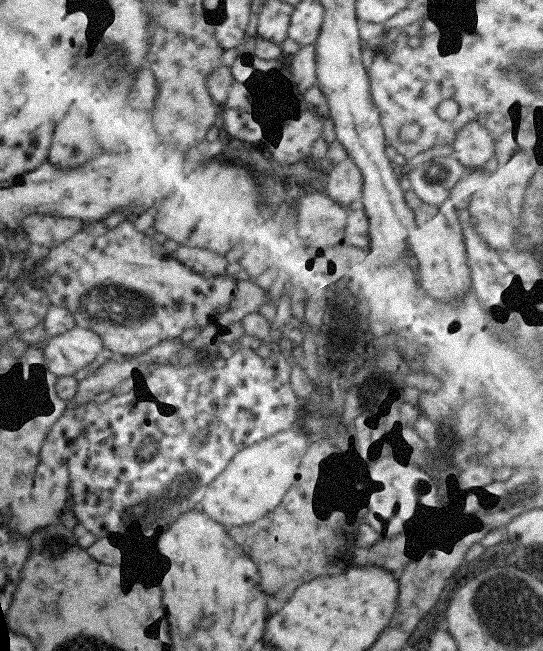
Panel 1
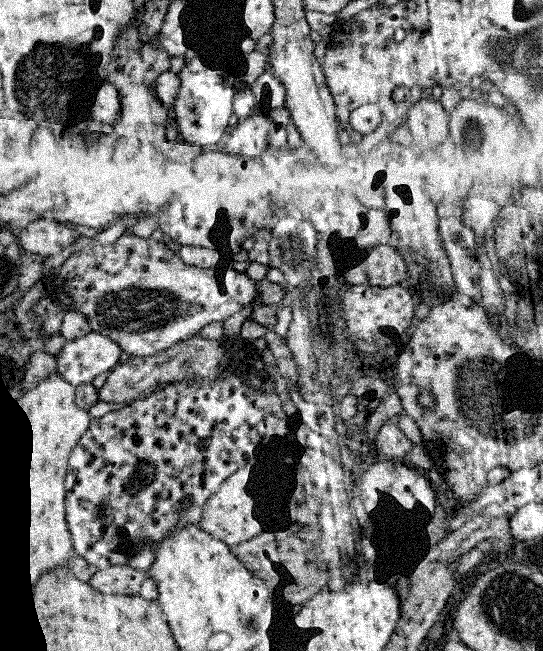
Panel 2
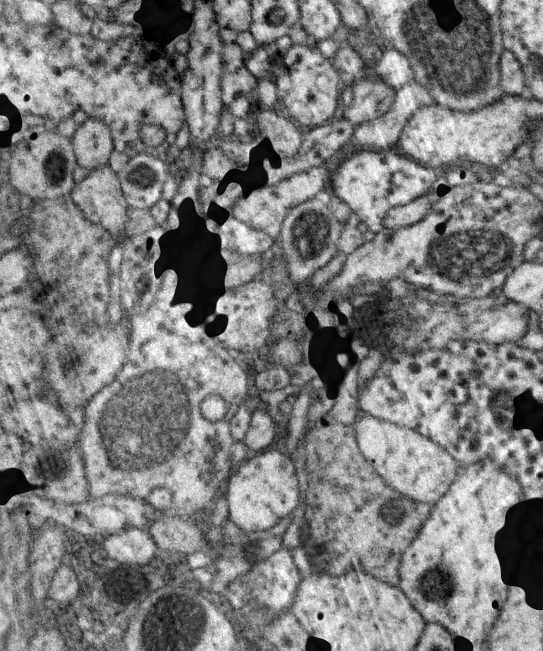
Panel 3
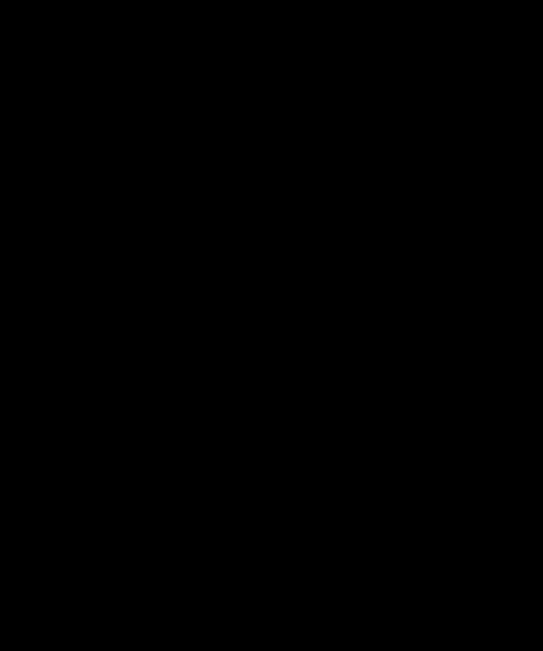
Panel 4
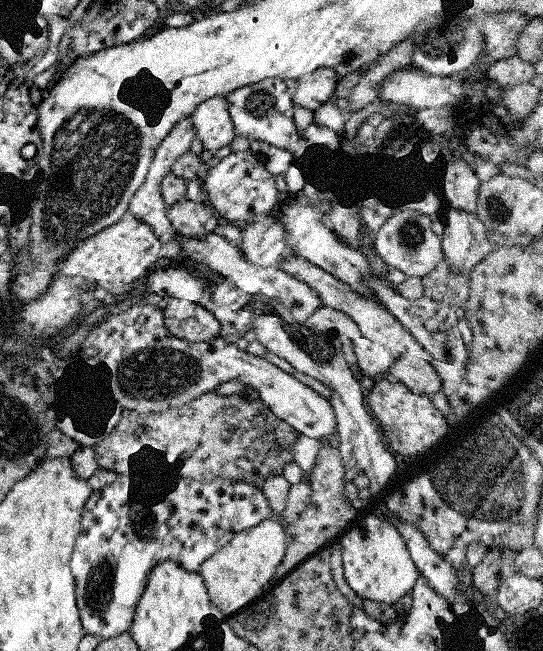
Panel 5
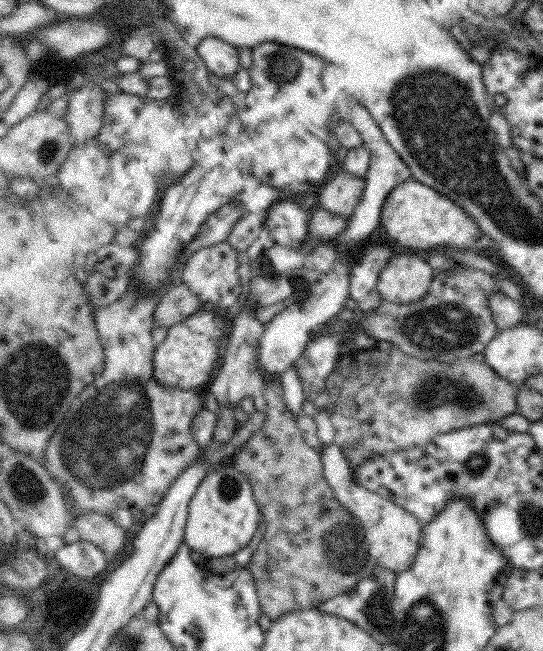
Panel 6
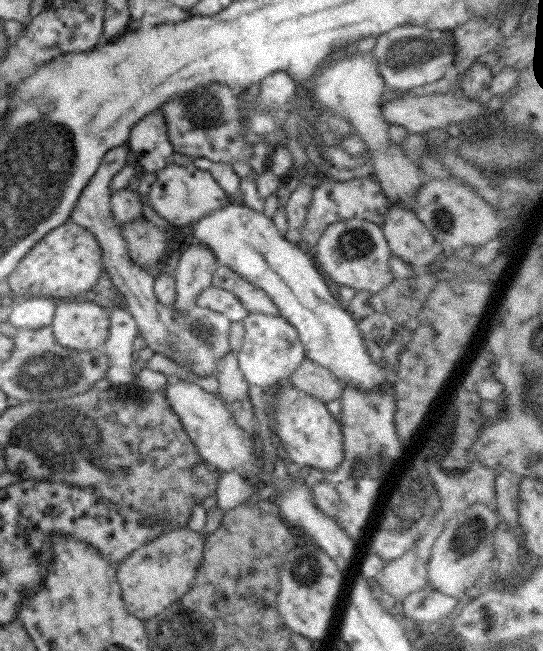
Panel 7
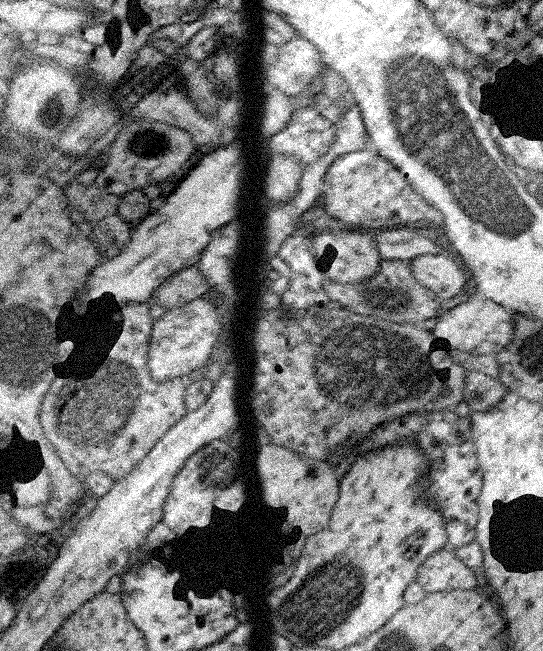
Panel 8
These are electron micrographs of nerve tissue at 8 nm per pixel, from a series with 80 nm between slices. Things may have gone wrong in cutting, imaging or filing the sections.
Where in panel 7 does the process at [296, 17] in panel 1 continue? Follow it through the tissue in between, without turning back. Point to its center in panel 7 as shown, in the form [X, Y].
[278, 89]

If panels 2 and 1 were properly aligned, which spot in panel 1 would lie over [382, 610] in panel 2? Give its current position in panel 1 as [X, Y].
[376, 603]

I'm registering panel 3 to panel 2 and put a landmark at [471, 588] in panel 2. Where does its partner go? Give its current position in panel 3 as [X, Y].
[211, 599]

